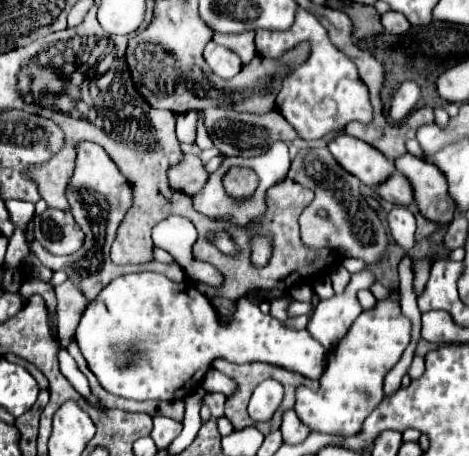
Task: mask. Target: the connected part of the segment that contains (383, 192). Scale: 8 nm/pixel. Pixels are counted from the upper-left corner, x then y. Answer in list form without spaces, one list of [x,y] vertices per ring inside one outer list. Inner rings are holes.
[[[398,171],[386,183],[376,187],[376,191],[380,193],[382,199],[386,199],[386,201],[390,201],[394,205],[408,207],[408,205],[414,203],[414,189],[412,189],[410,181]]]

